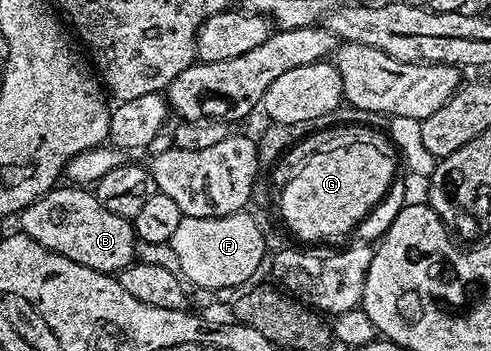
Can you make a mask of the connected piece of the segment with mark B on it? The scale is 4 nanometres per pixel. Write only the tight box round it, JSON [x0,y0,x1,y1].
[18,185,138,273]

